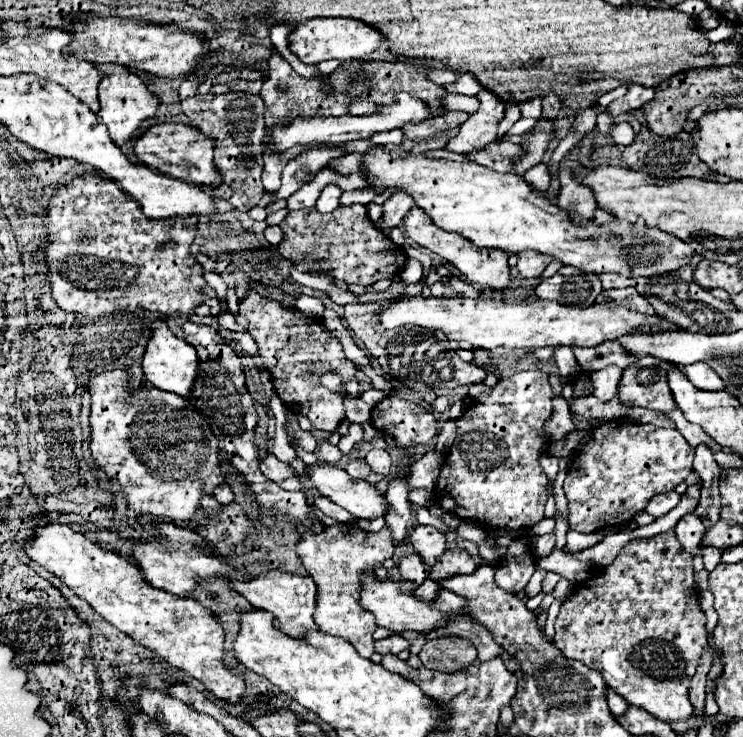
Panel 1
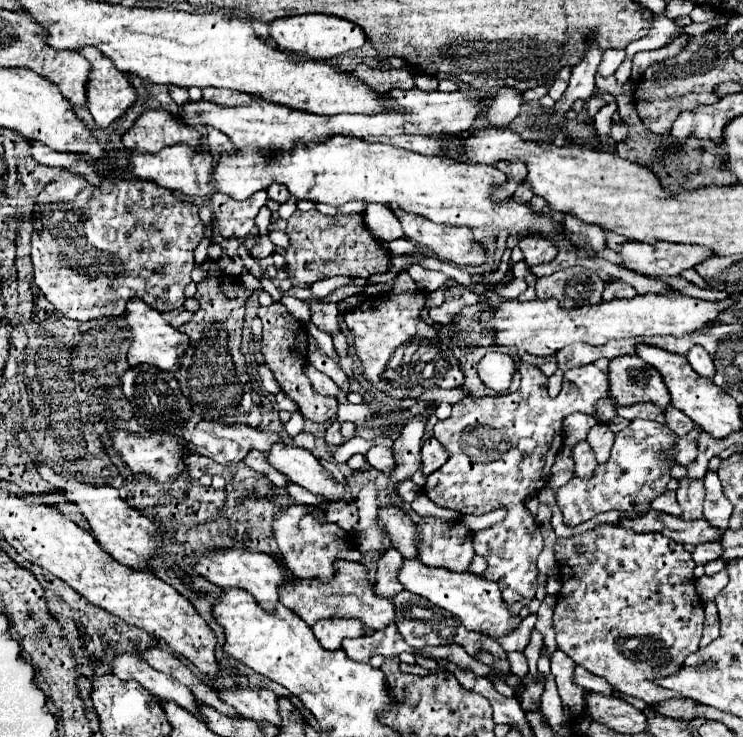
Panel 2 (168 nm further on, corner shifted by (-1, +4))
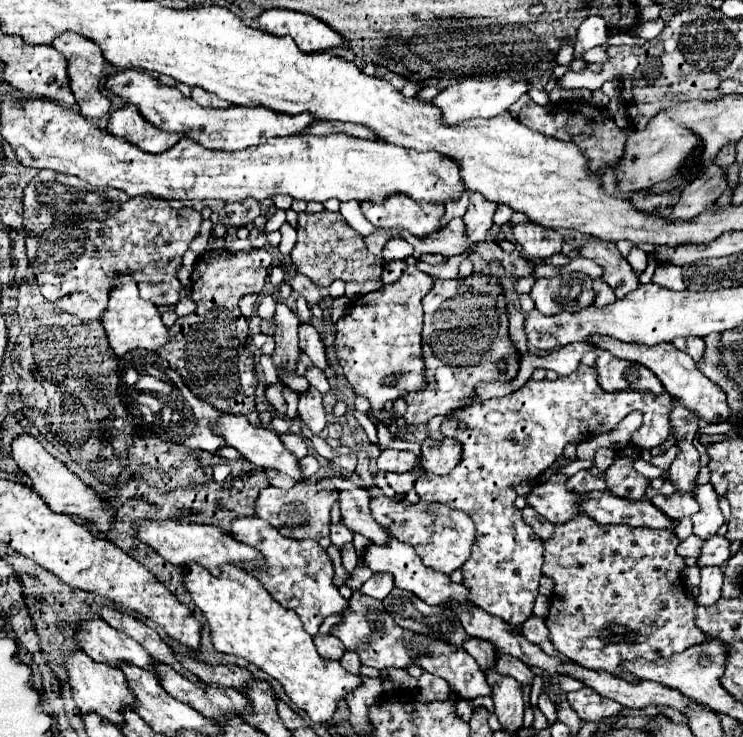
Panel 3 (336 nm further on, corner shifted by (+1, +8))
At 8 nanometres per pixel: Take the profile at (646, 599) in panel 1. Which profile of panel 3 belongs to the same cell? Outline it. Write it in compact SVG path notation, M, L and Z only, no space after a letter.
M582 512L580 516L576 516L574 520L570 520L568 524L562 524L562 526L556 526L554 534L544 540L544 566L542 566L542 572L544 576L552 576L554 580L554 594L552 594L552 604L550 604L550 614L546 618L546 626L550 630L550 640L554 644L554 648L558 652L562 652L564 656L568 656L570 660L574 660L576 664L584 666L584 668L592 668L596 672L608 672L612 676L620 676L620 678L626 678L628 682L636 682L636 676L630 676L628 672L622 670L622 662L628 662L628 660L636 660L636 658L644 658L644 660L658 660L658 658L668 658L676 652L682 652L686 650L688 646L694 646L694 644L700 644L706 640L704 634L700 634L700 628L696 628L696 602L692 600L686 584L684 584L684 570L688 568L686 566L686 560L682 556L676 554L676 548L680 544L680 538L670 532L670 530L654 530L654 528L634 528L634 526L614 526L614 524L596 524L596 520L592 520L590 516L586 516L586 512Z

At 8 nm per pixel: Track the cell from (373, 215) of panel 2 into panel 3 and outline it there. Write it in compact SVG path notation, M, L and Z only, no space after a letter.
M404 238L388 240L388 244L384 244L384 250L382 250L384 260L402 260L412 254L414 254L414 248Z

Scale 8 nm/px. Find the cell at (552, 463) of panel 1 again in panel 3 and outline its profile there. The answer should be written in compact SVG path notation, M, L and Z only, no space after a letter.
M539 594L535 600L533 614L544 619L547 618L550 604L551 600L549 597Z

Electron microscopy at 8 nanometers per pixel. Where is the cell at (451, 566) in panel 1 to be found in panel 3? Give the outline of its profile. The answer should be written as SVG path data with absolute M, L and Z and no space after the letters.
M376 496L372 498L372 516L400 542L410 544L416 550L416 554L422 558L422 562L438 572L452 574L470 556L470 548L474 540L474 524L470 516L466 516L460 510L444 508L442 504L424 502L424 500L420 500L418 504L410 504L408 500L394 502L386 496Z

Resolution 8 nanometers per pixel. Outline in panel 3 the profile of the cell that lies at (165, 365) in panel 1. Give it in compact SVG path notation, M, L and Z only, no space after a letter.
M122 276L114 284L108 308L100 320L106 328L110 346L116 352L116 356L124 356L126 352L138 350L138 348L156 352L168 342L168 328L162 324L158 308L138 294L138 284L132 280L132 276Z

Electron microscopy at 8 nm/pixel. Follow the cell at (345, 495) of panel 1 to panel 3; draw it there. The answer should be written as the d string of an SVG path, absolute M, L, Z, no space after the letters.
M222 414L218 422L212 424L212 430L220 436L226 438L226 444L236 448L248 462L268 470L268 468L274 468L286 476L292 476L292 478L300 478L302 476L302 466L298 462L296 456L292 456L292 452L288 452L288 448L284 448L280 436L274 432L274 430L268 430L268 428L258 428L258 426L252 426L248 422L246 416L234 416L234 414Z

